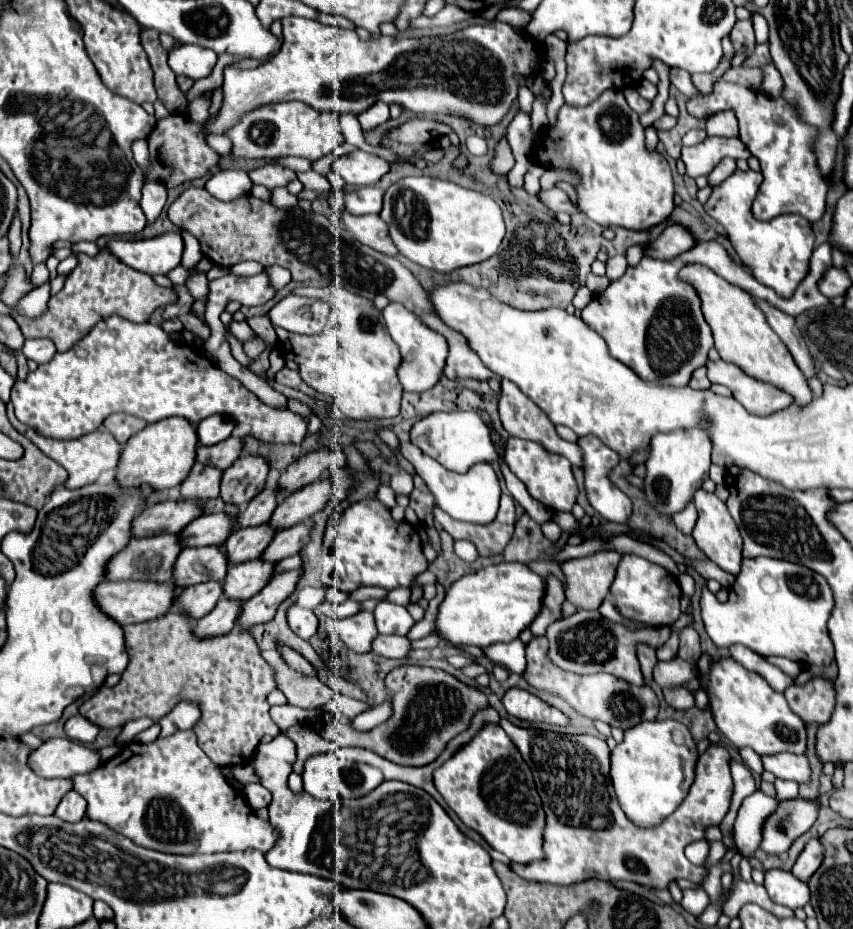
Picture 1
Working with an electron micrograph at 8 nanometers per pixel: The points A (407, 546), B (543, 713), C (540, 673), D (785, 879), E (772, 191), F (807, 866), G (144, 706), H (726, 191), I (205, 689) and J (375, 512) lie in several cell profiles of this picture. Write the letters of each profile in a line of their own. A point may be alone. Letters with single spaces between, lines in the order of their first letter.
A J
B
C
D
E
F
G I
H

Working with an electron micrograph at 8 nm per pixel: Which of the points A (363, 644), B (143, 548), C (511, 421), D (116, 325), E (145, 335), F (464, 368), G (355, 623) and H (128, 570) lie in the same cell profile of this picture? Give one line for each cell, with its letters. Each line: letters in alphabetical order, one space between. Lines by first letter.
A G
B H
C
D E
F

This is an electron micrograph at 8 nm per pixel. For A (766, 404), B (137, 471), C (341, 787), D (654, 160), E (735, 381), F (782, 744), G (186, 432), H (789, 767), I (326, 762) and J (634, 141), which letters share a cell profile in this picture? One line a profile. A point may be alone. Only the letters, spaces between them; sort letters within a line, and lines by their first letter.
A E
B G
C I
D J
F
H

